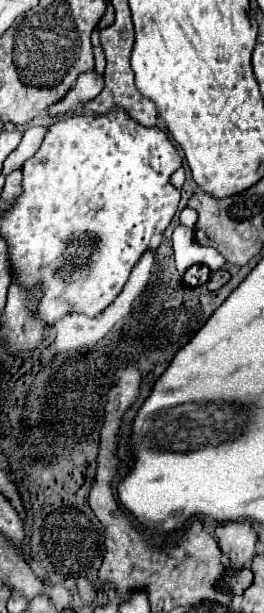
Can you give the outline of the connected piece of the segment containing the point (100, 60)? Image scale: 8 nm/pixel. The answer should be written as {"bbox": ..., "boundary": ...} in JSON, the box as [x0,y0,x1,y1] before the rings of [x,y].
{"bbox":[93,30,105,74],"boundary":[[[99,30],[93,32],[93,50],[95,50],[95,68],[99,74],[103,74],[105,72],[105,54],[99,44]]]}

